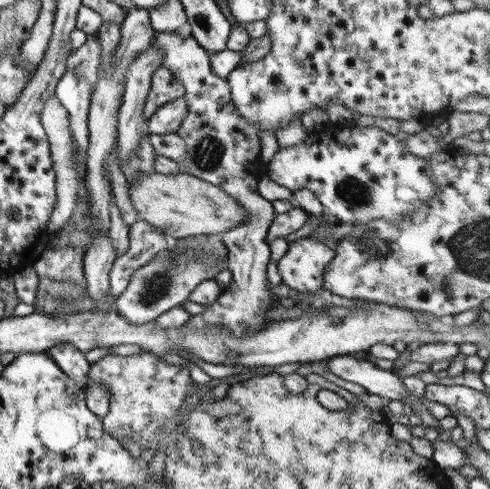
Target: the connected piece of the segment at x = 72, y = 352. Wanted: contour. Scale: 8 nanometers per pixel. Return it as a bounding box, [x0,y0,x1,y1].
[45,342,89,389]

